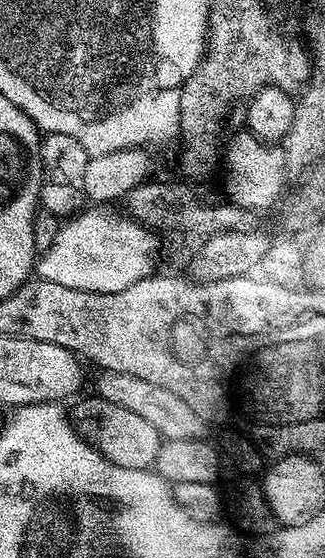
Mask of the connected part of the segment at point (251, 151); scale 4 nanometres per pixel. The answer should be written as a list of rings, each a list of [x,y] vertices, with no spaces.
[[[242,129],[237,136],[230,138],[223,148],[223,167],[225,163],[225,191],[228,202],[237,207],[242,207],[248,213],[265,211],[281,195],[285,187],[287,176],[285,173],[285,153],[280,146],[264,143],[248,129]]]

